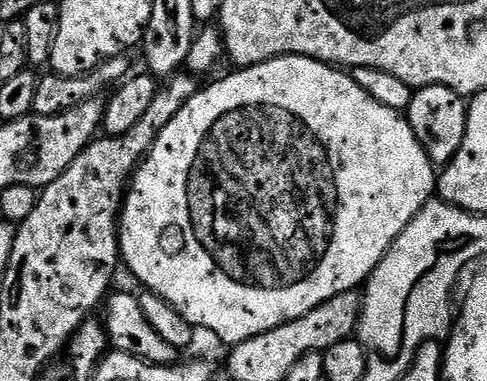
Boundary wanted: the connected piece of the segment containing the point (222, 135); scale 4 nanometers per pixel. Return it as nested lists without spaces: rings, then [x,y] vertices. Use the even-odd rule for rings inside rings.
[[[283,55],[279,59],[270,59],[264,63],[259,63],[255,67],[236,70],[234,73],[236,75],[227,75],[224,79],[209,84],[208,87],[206,84],[185,104],[181,109],[181,113],[177,113],[177,117],[173,117],[173,121],[169,121],[169,125],[165,125],[165,129],[161,129],[161,133],[151,147],[150,153],[145,156],[141,166],[135,170],[129,184],[129,190],[123,200],[119,217],[119,254],[122,266],[124,268],[128,267],[147,286],[144,288],[150,294],[160,295],[173,309],[177,309],[177,313],[181,313],[181,317],[185,317],[185,321],[189,321],[192,327],[196,329],[204,327],[205,330],[212,331],[221,342],[227,343],[226,345],[234,345],[245,341],[249,337],[257,337],[269,329],[277,329],[282,323],[288,323],[297,317],[305,317],[305,313],[317,309],[317,305],[321,305],[341,293],[362,288],[366,284],[367,278],[375,271],[376,265],[382,261],[387,250],[393,245],[395,238],[406,229],[409,221],[413,221],[415,214],[428,203],[428,200],[437,191],[436,164],[432,163],[425,153],[421,141],[417,141],[417,137],[407,123],[406,118],[400,112],[385,109],[385,105],[381,105],[381,101],[373,101],[373,97],[369,93],[365,93],[365,89],[361,89],[361,85],[357,85],[355,78],[348,74],[346,70],[336,69],[332,64],[319,63],[309,57]]]

